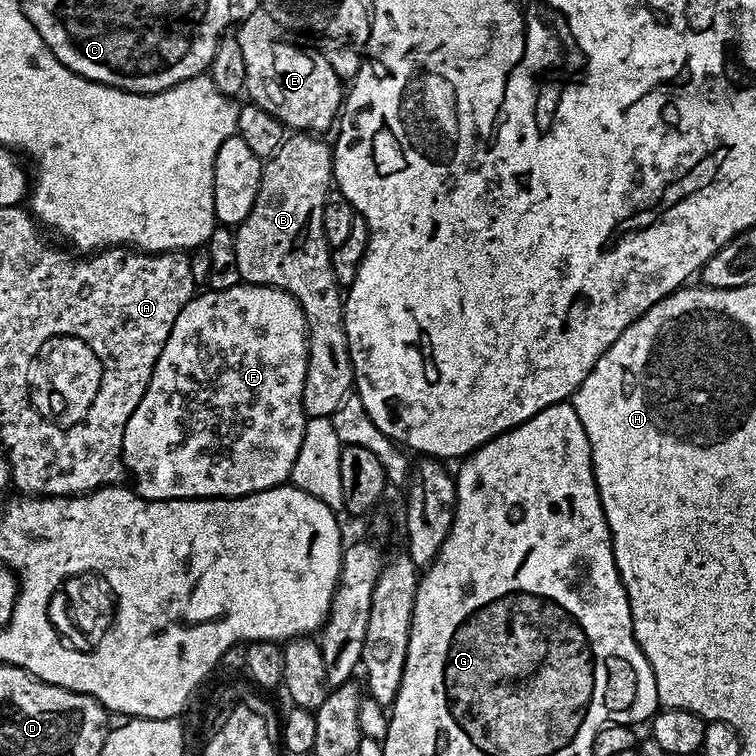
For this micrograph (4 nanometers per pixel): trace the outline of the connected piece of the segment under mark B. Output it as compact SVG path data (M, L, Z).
M292 134L285 139L283 146L273 156L267 157L264 164L262 182L258 186L258 198L254 198L254 206L250 210L250 214L246 214L244 221L235 229L236 261L238 262L241 281L245 284L262 284L270 288L281 288L284 292L289 292L299 302L300 308L304 312L304 322L308 334L308 365L306 366L306 382L302 390L302 406L304 407L305 417L308 418L314 416L327 416L330 418L334 414L334 410L338 410L344 405L344 399L350 395L354 388L352 359L348 353L348 339L344 333L342 289L339 282L334 278L332 253L328 240L324 237L324 231L322 230L322 206L326 202L326 194L334 184L334 177L332 175L332 148L329 145L324 145L320 140L323 139L316 134Z

